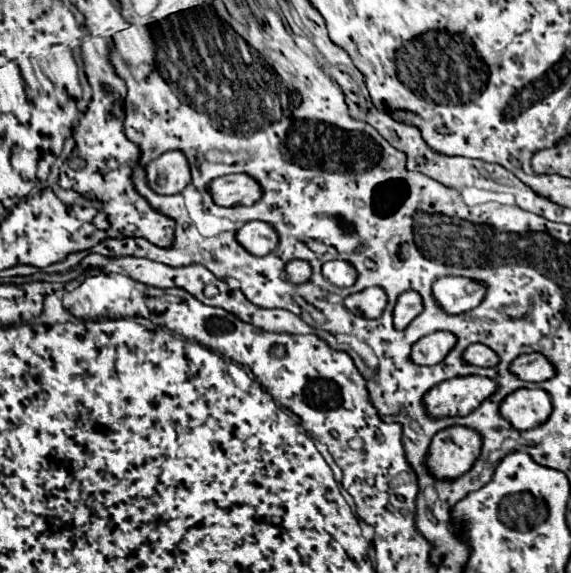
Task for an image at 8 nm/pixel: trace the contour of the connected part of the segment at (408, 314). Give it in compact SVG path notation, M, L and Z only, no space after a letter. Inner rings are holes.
M413 290L409 292L403 292L399 298L397 298L397 304L395 304L395 310L393 310L393 326L397 330L403 330L411 324L411 320L423 310L423 304L421 304L421 296Z

